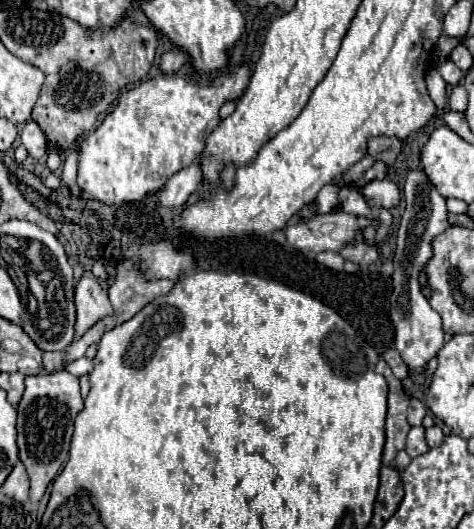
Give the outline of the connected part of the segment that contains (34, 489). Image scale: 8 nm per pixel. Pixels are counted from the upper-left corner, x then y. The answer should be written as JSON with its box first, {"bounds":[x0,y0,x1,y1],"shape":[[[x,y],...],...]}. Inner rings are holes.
{"bounds":[17,369,83,503],"shape":[[[67,369],[31,375],[25,379],[25,393],[17,407],[17,445],[19,459],[25,465],[31,479],[29,499],[33,503],[37,503],[45,495],[49,483],[55,479],[61,465],[69,457],[73,421],[81,409],[83,399],[79,393],[79,379],[71,375]]]}

